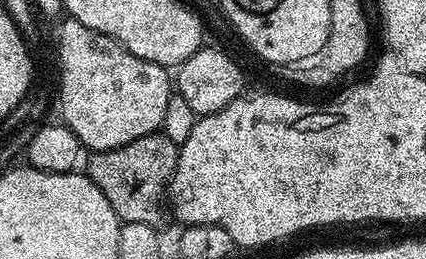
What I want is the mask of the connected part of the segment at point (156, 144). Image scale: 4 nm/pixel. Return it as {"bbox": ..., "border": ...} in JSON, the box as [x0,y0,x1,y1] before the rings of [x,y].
{"bbox":[87,132,178,228],"border":[[[160,132],[139,136],[139,140],[131,140],[131,144],[123,144],[114,150],[90,153],[87,173],[103,196],[107,196],[122,223],[134,221],[157,228],[161,226],[165,214],[167,218],[165,197],[177,167],[178,149],[178,143],[167,140],[167,136]]]}

